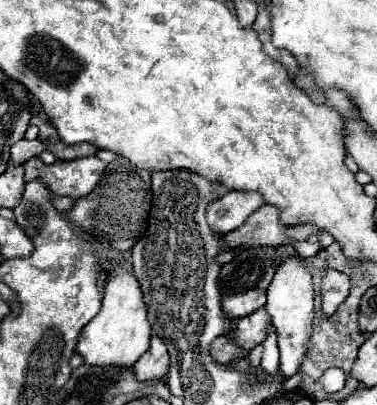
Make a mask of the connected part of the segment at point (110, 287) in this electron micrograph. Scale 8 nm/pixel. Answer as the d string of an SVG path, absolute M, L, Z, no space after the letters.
M115 265L107 277L103 287L101 311L81 329L77 339L77 353L83 355L89 365L117 365L131 367L149 345L151 325L147 321L147 309L143 303L143 291L135 273L125 269L123 265Z

